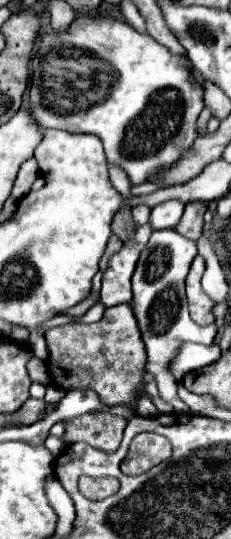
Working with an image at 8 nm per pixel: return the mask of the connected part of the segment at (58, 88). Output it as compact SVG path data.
M78 16L70 30L64 34L44 34L42 40L38 42L38 50L34 54L34 58L30 60L30 70L32 70L32 86L30 86L30 104L32 104L32 116L36 118L36 122L40 122L40 126L54 126L60 130L68 130L68 132L90 132L96 134L106 150L106 160L108 164L116 164L122 170L126 170L128 178L132 184L142 184L146 182L148 174L154 168L160 166L170 166L174 164L180 154L192 146L192 142L198 138L196 134L196 120L198 114L204 108L204 98L202 98L202 86L196 82L196 78L192 78L192 64L188 62L188 58L180 58L180 54L172 54L166 46L160 46L160 42L156 42L152 36L148 34L140 34L136 32L130 24L126 22L118 22L112 20L110 16L102 16L102 18L92 18L92 16Z

